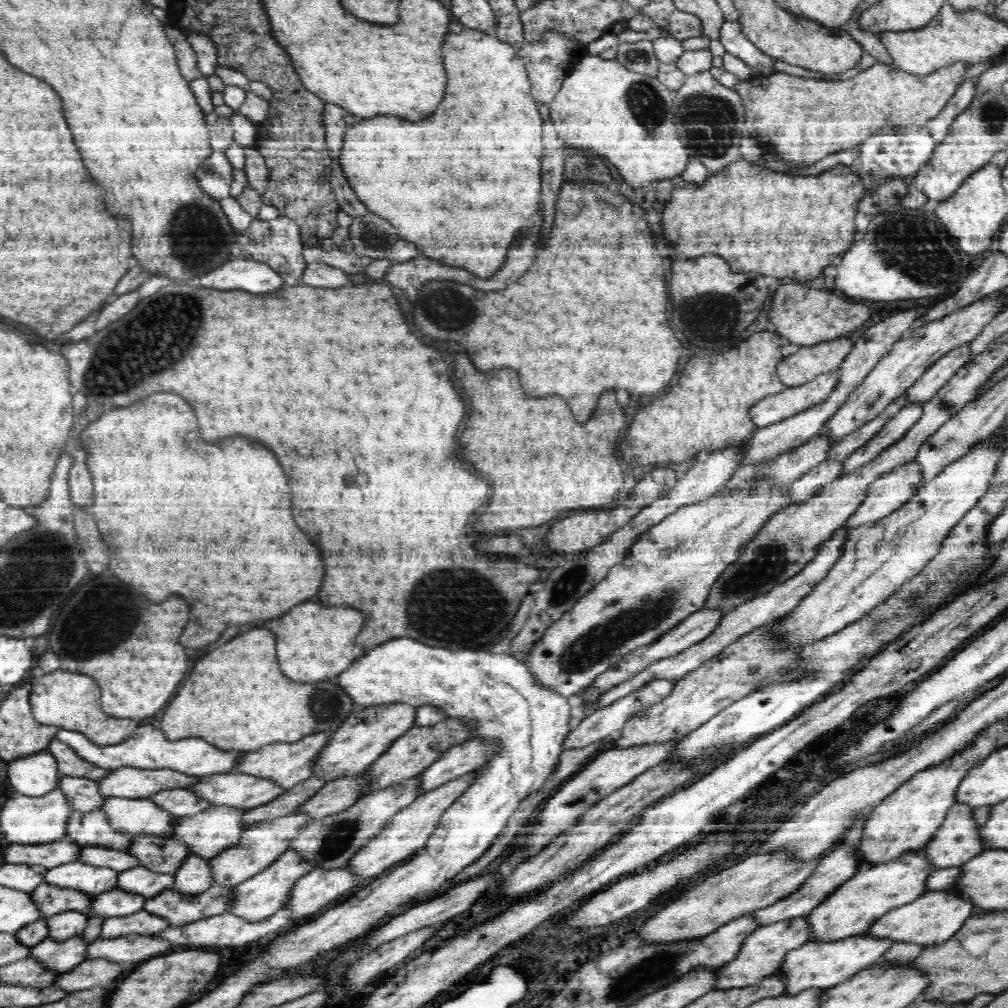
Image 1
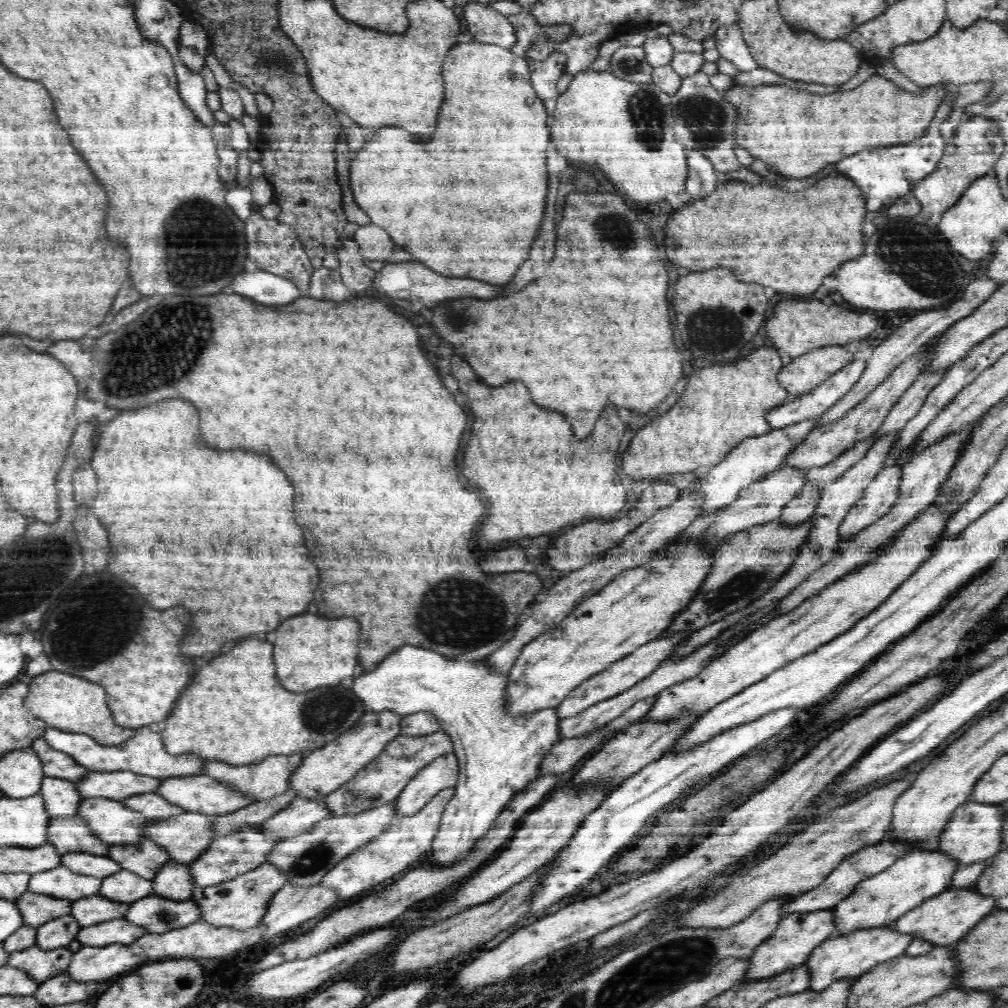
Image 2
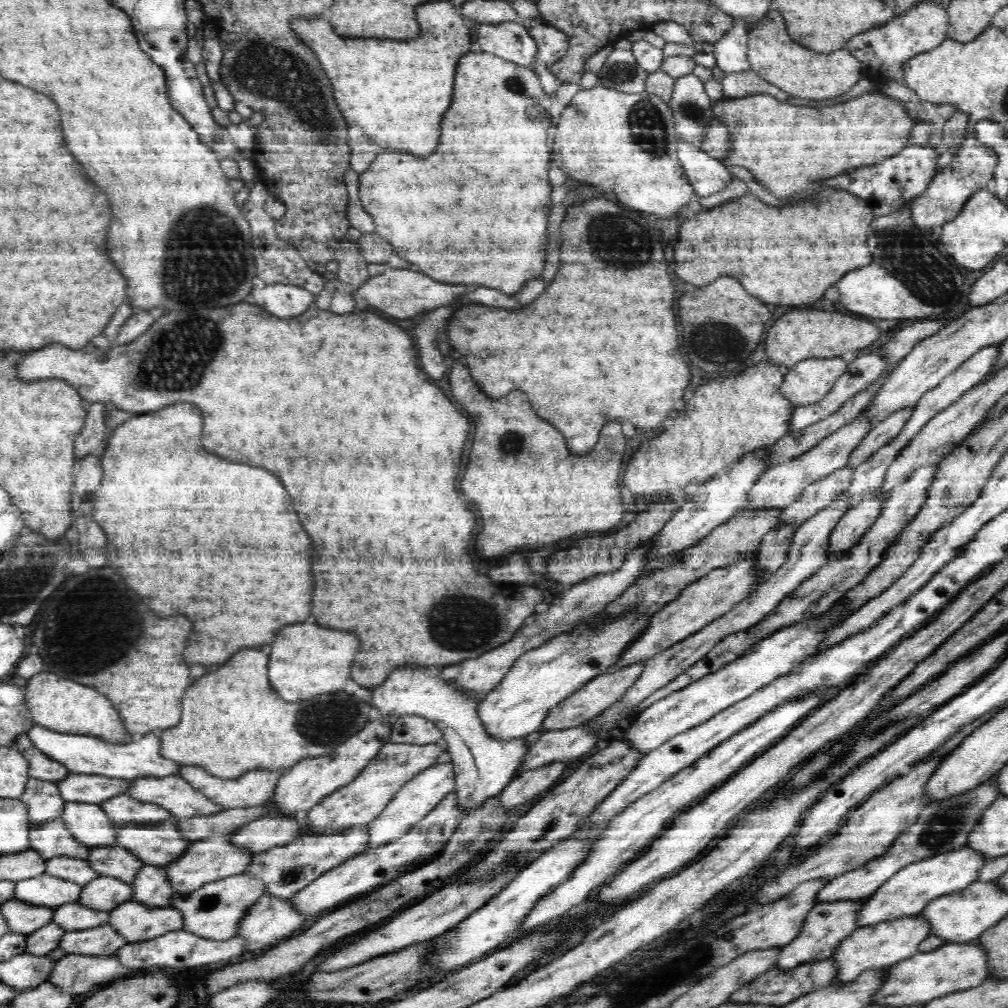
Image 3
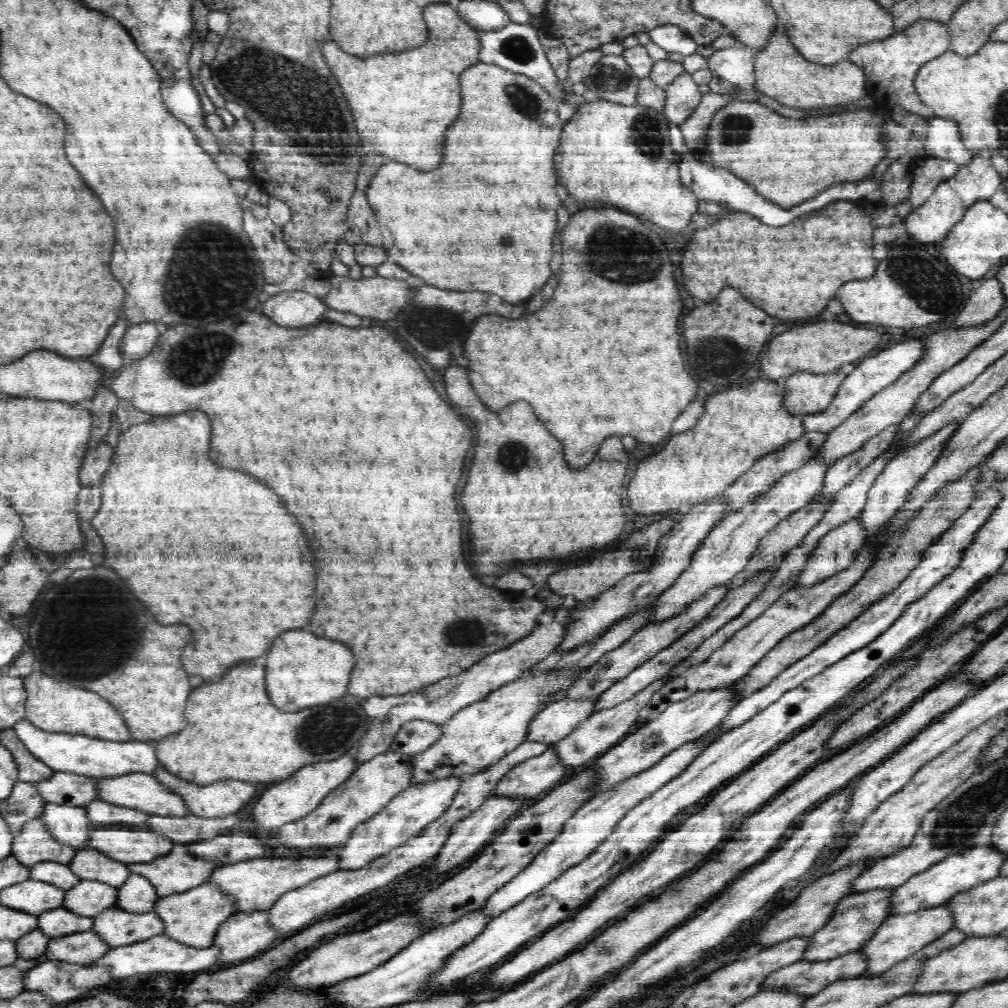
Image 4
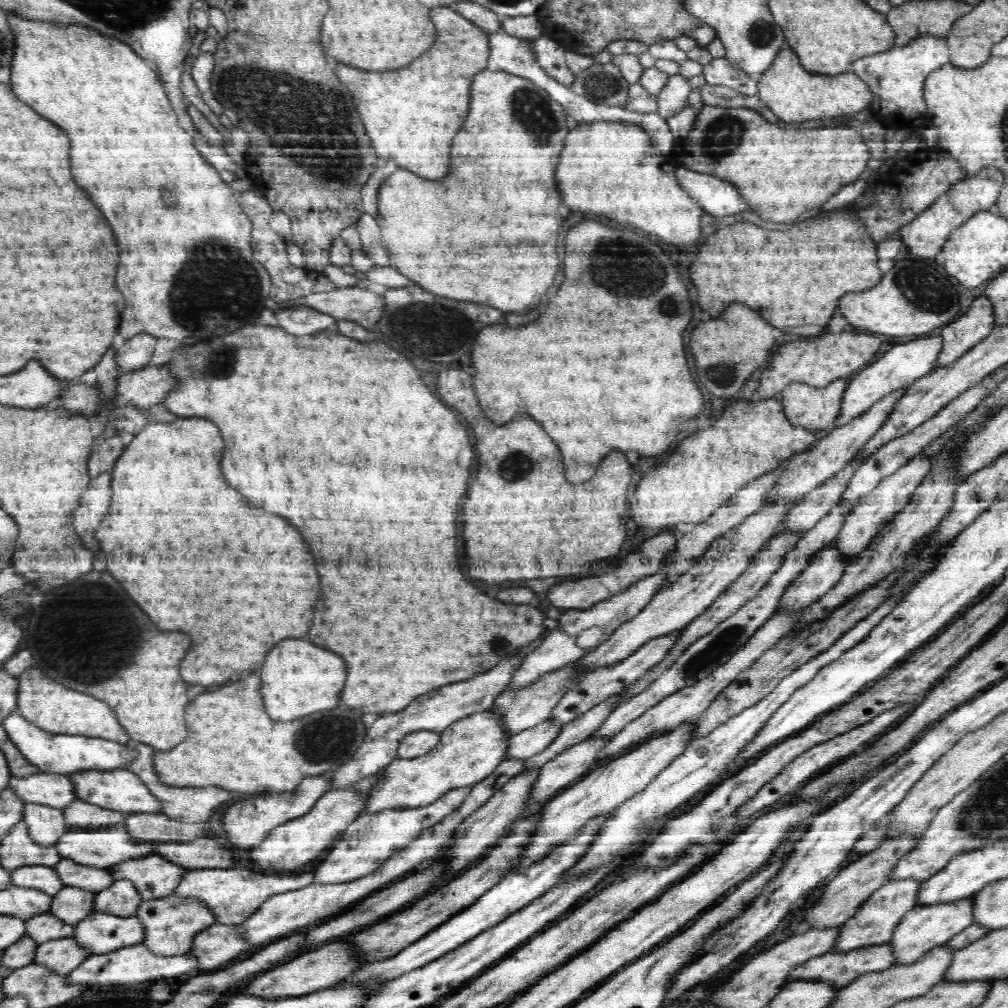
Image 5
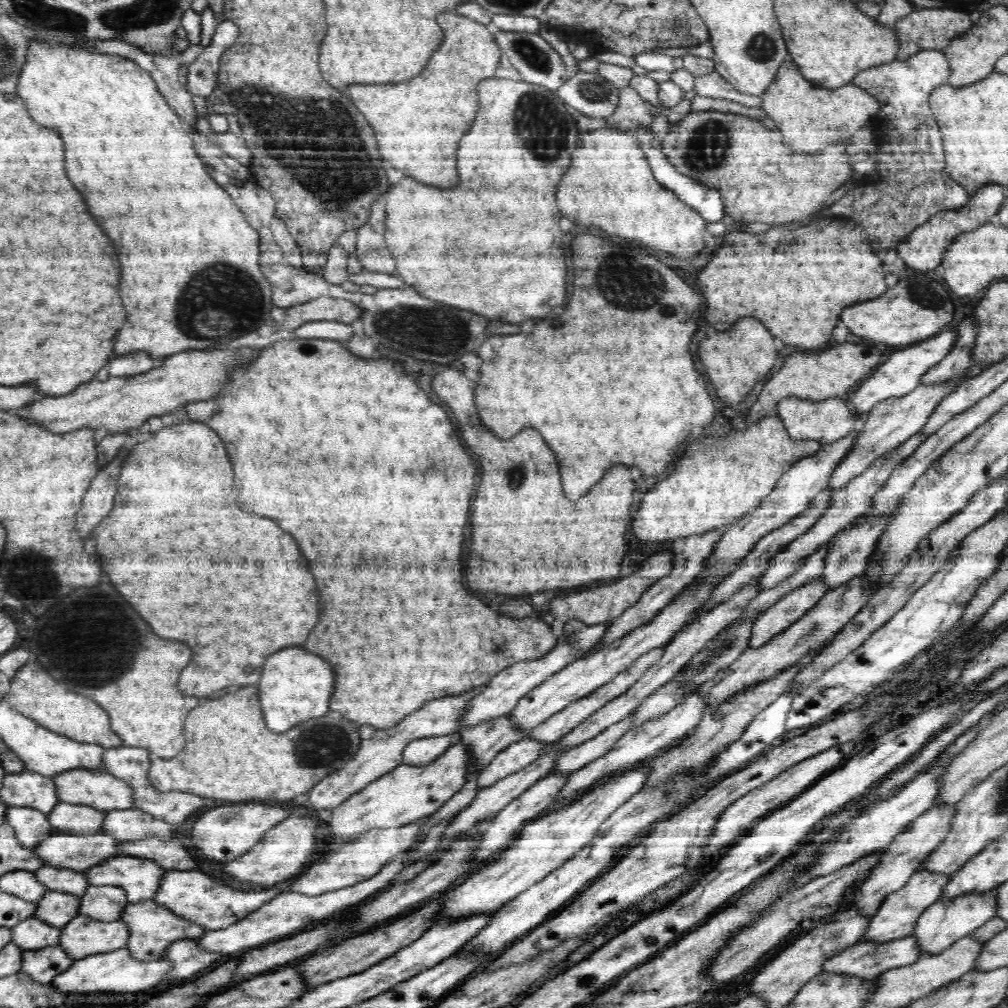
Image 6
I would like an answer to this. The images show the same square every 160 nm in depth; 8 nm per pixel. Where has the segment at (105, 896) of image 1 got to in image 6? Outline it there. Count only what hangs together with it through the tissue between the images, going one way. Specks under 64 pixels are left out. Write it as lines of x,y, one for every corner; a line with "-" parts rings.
34,916
21,920
12,929
11,943
21,948
22,951
56,945
61,936
60,928
54,928
52,924
46,924
44,920
38,920

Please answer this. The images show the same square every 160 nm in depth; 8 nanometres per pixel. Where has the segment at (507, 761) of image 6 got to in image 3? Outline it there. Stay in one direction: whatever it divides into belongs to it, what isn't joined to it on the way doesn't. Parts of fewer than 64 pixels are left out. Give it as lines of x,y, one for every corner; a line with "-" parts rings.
638,662
638,664
630,664
626,668
620,670
611,670
604,672
590,682
584,684
576,692
573,692
566,700
563,700
556,707
549,710
549,714
542,721
540,732
548,730
566,730
566,728
574,728
578,724
584,724
594,716
599,715
604,709
608,708
611,704
620,700
624,696
625,690
632,686
633,682
642,674
645,662

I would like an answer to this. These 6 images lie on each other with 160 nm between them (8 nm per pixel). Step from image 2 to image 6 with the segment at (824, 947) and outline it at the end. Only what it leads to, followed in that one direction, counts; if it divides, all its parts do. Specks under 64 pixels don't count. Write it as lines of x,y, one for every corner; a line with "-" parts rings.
995,890
957,896
952,899
940,898
938,902
930,904
919,914
914,929
911,930
911,938
914,938
915,946
918,946
919,952
933,955
950,948
954,941
972,934
976,928
984,926
984,923
992,918
996,918

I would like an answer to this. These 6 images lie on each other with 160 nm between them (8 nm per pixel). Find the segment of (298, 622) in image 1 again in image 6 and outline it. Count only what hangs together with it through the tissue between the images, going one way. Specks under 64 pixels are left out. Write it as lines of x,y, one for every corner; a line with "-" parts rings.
286,648
266,660
258,690
266,726
274,728
274,732
286,732
286,728
294,728
302,720
318,718
328,712
334,690
334,672
326,660
312,656
302,648

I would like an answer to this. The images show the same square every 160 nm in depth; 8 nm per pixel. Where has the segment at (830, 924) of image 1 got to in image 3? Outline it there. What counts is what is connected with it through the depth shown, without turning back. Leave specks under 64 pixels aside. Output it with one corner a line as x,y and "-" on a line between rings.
968,846
912,861
894,873
894,876
880,885
870,897
863,899
861,907
857,910
855,922
860,927
868,927
894,919
918,916
931,900
979,882
978,872
982,870
984,864
986,858
978,854
978,851
970,850

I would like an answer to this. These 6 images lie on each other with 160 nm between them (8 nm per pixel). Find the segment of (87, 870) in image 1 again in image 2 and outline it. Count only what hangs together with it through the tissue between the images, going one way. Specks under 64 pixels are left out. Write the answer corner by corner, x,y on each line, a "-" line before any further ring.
61,864
52,870
33,874
27,891
45,893
52,897
68,897
75,901
96,895
103,883
100,877
74,872

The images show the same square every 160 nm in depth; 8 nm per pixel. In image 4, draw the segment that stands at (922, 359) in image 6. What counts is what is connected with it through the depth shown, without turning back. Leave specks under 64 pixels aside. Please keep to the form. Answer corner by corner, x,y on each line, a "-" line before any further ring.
906,340
902,344
878,351
876,355
870,355
870,358
864,358
864,362
856,364
853,371
846,375
838,392
835,393
834,400
823,410
822,413
808,413
801,417
802,426
805,431
829,432
836,426
842,424
849,416
854,415
869,400
874,393
880,392
886,388
888,384
892,384
894,380
898,380
898,376
902,376
903,372
910,369
916,361
919,360
923,353
924,342
920,340

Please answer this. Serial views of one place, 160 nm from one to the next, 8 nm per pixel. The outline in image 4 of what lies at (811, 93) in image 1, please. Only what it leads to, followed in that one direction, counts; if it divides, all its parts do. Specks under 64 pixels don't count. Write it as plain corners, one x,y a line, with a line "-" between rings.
735,100
714,113
705,145
695,152
702,162
726,168
738,175
746,184
754,186
754,190
766,200
782,208
792,208
798,202
814,198
832,184
861,180
868,177
871,171
882,167
886,147
880,124
882,120
870,110
848,111
836,116
808,117
806,120
790,120
768,109
761,102

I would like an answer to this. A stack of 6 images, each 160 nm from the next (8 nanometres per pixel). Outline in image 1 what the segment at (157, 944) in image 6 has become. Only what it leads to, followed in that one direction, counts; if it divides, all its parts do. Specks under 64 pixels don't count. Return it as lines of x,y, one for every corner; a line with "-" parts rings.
288,849
267,869
237,886
234,906
228,911
248,921
264,920
285,906
286,902
292,898
297,882
312,870
313,863
310,859
306,859
302,853
297,852
297,849

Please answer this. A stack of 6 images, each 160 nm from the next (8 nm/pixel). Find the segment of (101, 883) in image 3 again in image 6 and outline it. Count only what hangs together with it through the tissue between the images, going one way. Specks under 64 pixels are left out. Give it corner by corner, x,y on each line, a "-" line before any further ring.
50,890
36,903
38,908
33,916
61,929
80,914
81,897
73,893

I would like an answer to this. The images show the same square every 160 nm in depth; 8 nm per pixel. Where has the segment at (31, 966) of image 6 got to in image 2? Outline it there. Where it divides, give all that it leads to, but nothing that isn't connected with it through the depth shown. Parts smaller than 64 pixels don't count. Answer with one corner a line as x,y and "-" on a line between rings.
125,917
107,920
100,924
82,927
75,940
81,946
108,946
109,944
132,944
137,938
144,936
143,926
132,924

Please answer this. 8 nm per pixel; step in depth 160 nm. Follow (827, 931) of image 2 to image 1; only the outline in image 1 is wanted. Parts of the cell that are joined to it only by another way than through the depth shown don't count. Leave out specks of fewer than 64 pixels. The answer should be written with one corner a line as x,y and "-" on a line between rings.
798,917
762,925
758,930
754,930
750,936
746,937
746,940
739,946
738,953
735,954
734,958
715,969
715,979
711,990
725,991
726,989
758,984
758,981
763,978
777,974
784,953
790,952
794,948
800,948
802,944
809,941
809,924
806,918

